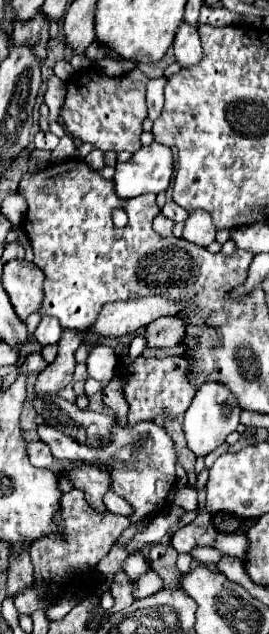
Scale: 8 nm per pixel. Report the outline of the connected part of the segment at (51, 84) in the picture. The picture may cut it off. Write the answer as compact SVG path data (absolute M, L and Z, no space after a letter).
M56 78L48 80L48 90L46 90L44 102L50 108L50 132L54 132L56 136L64 136L66 132L58 122L60 108L62 108L62 102L64 102L64 82L62 80L56 80Z

